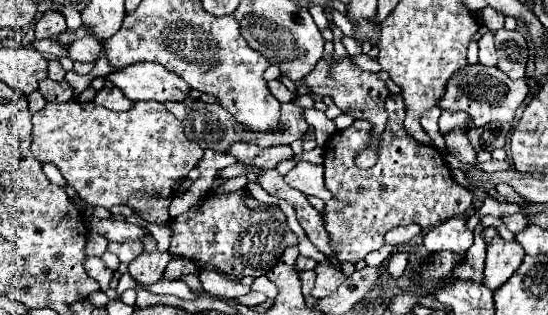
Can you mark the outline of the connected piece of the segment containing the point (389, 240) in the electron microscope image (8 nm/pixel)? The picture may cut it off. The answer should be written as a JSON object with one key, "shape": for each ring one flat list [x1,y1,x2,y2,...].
{"shape":[[408,224,408,226,392,228,392,230,386,234,386,244,392,244,392,246,406,244,408,240,412,240,414,236,418,236,420,232,422,232,422,228,420,228,418,224]]}

